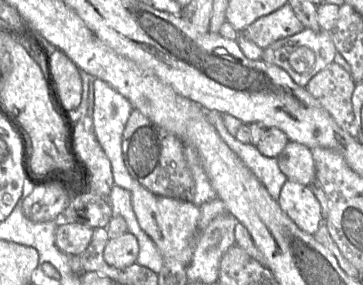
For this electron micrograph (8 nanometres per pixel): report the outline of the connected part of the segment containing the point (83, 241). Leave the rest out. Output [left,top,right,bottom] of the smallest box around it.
[55,223,94,257]

